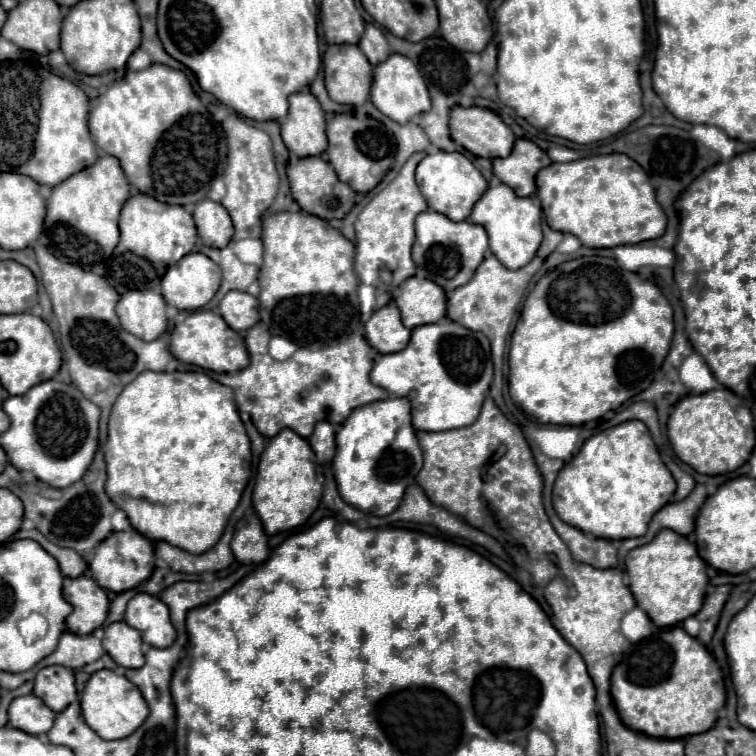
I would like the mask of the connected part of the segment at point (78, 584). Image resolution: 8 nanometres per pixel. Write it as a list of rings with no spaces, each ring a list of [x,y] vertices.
[[[66,578],[64,598],[74,606],[72,614],[66,618],[66,624],[74,634],[90,634],[104,624],[108,614],[108,596],[92,578]]]

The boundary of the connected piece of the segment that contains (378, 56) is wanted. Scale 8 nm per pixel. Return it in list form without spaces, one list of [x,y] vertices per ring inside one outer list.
[[[374,24],[366,26],[366,32],[364,32],[362,40],[358,42],[358,46],[366,54],[366,58],[368,58],[368,62],[372,66],[380,64],[382,60],[386,60],[386,56],[390,56],[388,42],[386,42],[382,30],[378,26],[374,26]]]

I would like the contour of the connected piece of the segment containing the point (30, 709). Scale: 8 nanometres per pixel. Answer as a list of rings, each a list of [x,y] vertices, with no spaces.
[[[34,694],[14,698],[8,708],[8,724],[28,734],[48,732],[54,724],[54,716],[56,714],[46,708],[46,704],[42,704],[42,700],[38,700]]]

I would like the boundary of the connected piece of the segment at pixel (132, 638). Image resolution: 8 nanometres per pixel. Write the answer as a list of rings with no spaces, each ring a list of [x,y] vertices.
[[[112,622],[106,626],[102,646],[118,666],[140,668],[144,664],[140,632],[126,622]]]

